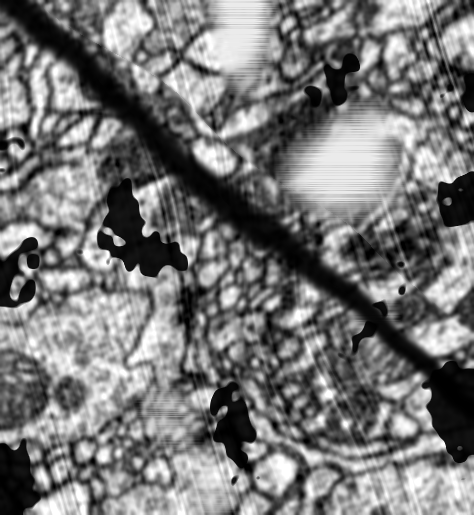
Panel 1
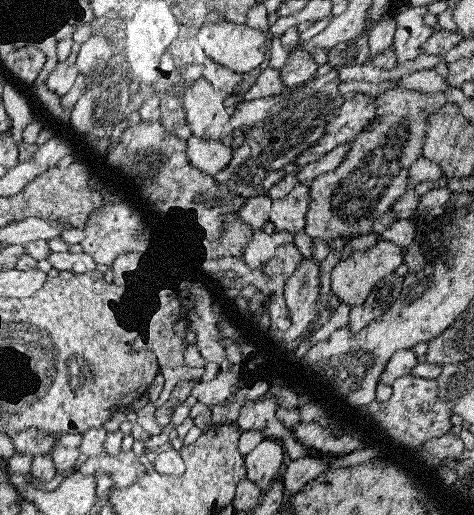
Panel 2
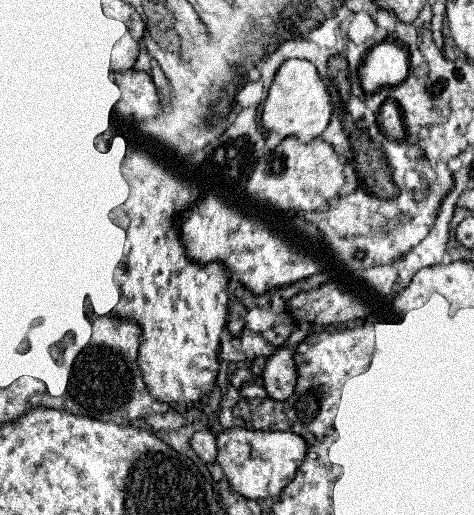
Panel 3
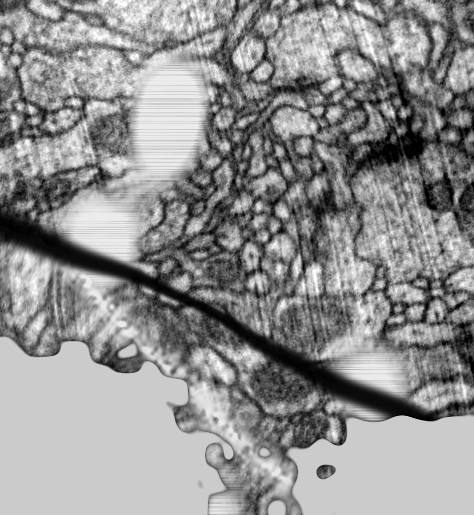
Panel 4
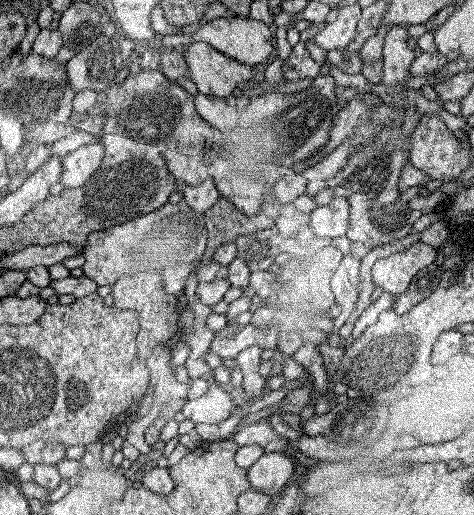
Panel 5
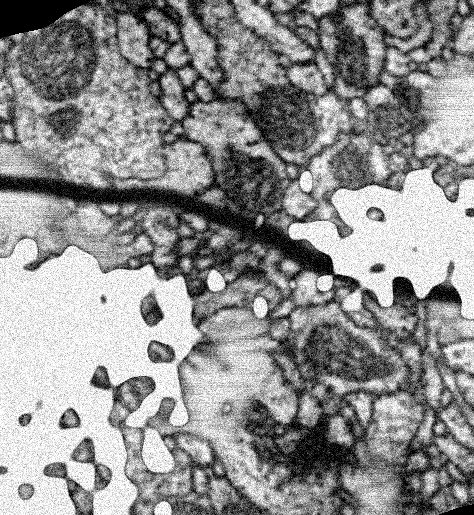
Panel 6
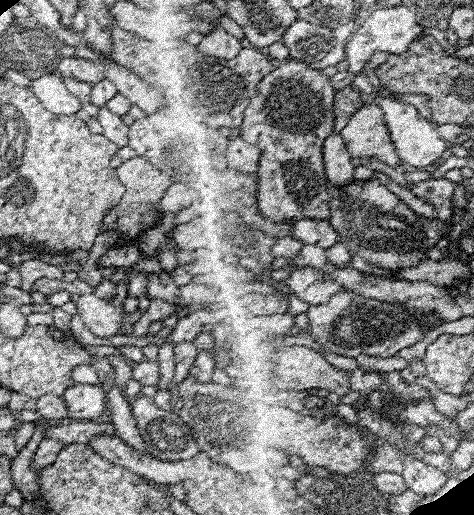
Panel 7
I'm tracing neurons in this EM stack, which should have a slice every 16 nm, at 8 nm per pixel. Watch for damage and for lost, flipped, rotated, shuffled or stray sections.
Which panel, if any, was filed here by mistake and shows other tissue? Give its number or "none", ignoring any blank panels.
3

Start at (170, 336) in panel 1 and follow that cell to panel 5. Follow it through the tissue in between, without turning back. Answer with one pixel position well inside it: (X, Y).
(158, 334)

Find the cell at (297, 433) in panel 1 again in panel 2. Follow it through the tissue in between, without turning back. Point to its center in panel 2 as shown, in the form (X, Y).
(290, 418)

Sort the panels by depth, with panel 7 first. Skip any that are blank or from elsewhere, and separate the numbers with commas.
7, 4, 5, 6, 2, 1

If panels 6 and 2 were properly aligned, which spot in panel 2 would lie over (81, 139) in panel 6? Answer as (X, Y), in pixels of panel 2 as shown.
(99, 360)

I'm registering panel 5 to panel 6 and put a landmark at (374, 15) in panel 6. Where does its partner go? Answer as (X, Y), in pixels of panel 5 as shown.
(0, 58)

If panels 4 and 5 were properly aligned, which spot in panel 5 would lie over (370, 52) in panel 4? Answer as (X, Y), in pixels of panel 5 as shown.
(152, 498)

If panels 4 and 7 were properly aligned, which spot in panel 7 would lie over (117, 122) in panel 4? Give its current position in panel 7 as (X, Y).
(235, 442)

